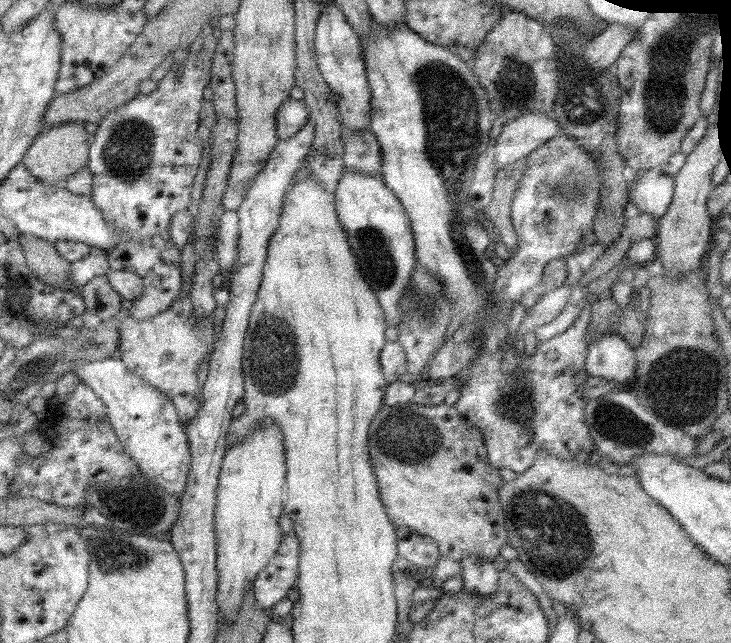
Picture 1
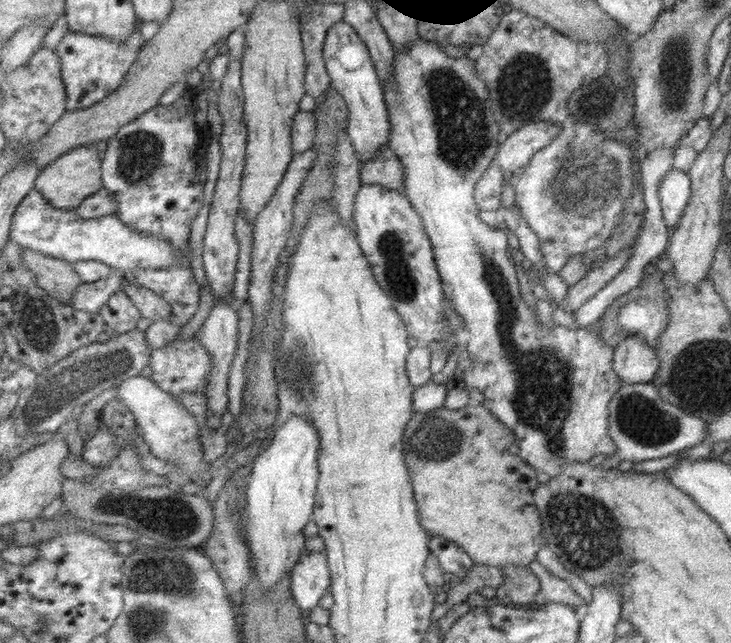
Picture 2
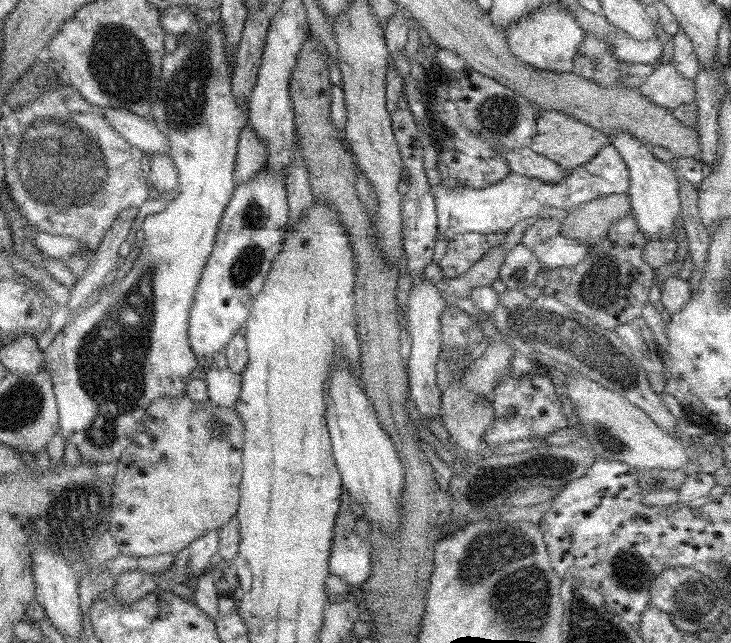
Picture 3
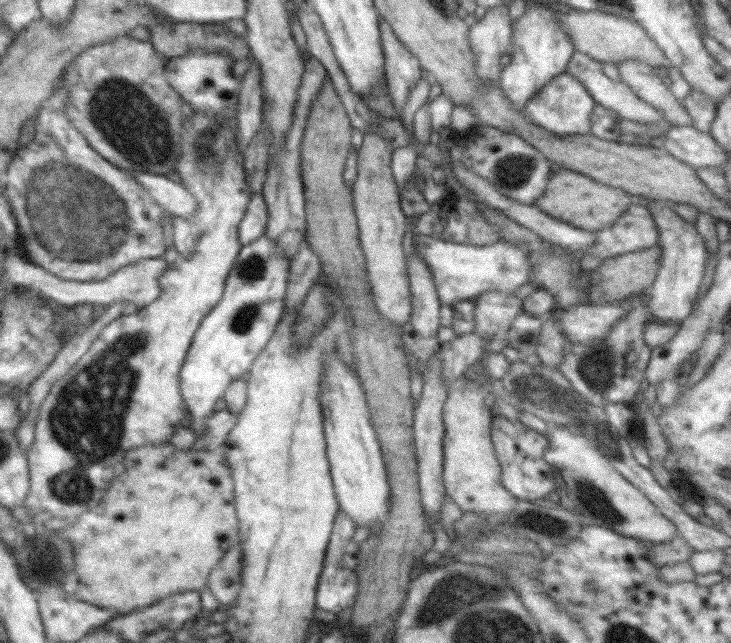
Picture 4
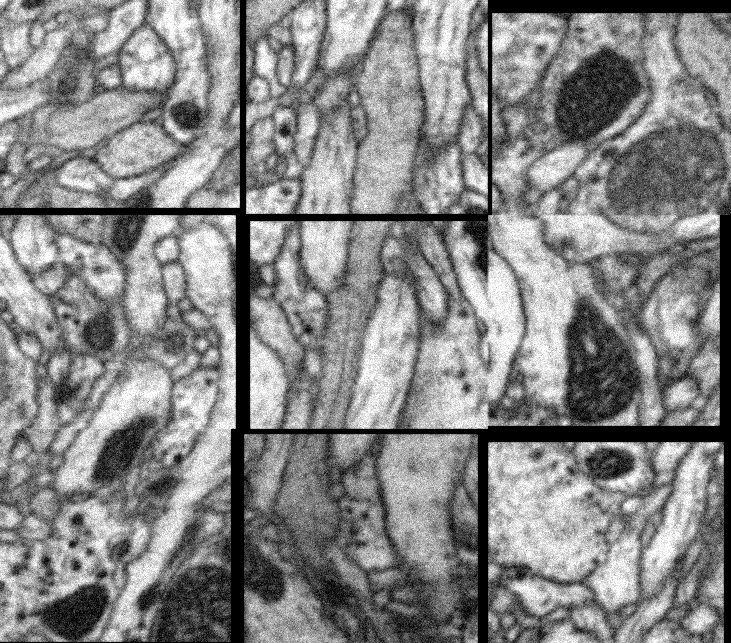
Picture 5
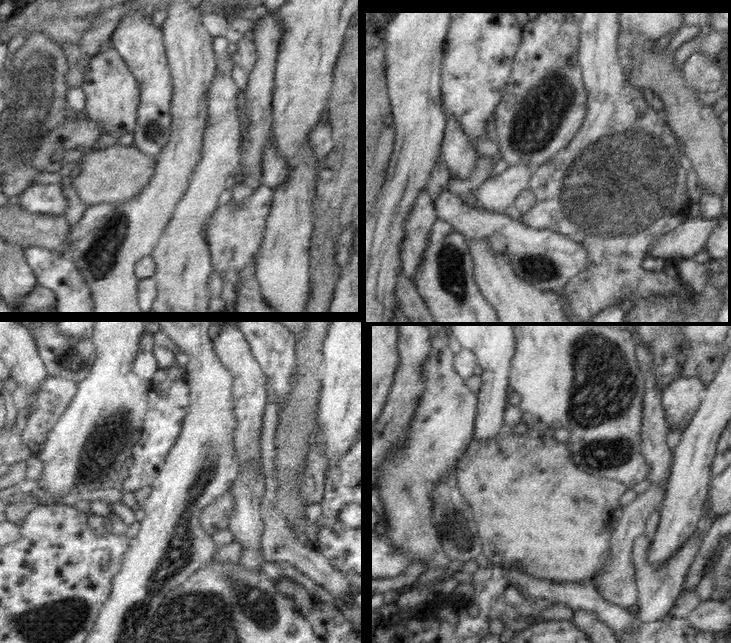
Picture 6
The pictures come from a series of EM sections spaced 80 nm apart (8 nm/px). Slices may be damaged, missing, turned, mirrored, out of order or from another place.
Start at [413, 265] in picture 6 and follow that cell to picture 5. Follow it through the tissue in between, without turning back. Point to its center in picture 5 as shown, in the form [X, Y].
[440, 180]

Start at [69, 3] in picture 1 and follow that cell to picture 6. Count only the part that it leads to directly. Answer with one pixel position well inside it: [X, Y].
[114, 93]

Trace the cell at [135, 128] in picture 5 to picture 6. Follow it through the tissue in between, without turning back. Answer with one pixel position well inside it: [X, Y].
[117, 175]

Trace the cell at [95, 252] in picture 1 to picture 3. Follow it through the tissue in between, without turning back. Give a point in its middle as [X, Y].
[557, 252]

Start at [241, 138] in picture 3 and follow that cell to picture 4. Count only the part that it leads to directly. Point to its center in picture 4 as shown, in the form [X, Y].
[252, 226]

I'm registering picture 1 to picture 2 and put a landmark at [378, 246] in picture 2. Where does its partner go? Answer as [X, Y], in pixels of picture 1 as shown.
[363, 241]

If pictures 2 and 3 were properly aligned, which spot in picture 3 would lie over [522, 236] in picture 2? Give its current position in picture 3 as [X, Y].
[127, 218]

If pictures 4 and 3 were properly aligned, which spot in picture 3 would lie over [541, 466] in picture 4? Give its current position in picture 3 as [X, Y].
[545, 405]

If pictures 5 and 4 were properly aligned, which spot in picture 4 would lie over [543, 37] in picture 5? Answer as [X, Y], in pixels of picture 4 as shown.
[183, 72]

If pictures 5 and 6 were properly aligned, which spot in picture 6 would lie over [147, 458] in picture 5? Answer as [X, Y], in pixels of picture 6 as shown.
[122, 471]

